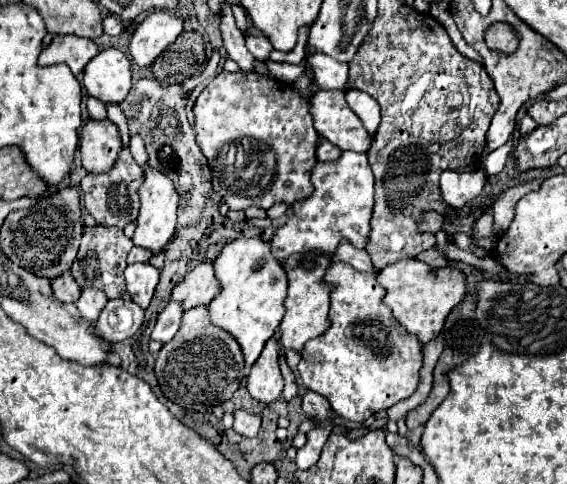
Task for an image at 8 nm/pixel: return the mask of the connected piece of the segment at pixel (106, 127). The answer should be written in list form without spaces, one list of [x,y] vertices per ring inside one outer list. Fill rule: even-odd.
[[[87,118],[81,126],[81,162],[87,172],[107,172],[111,170],[119,150],[121,134],[111,120]]]

